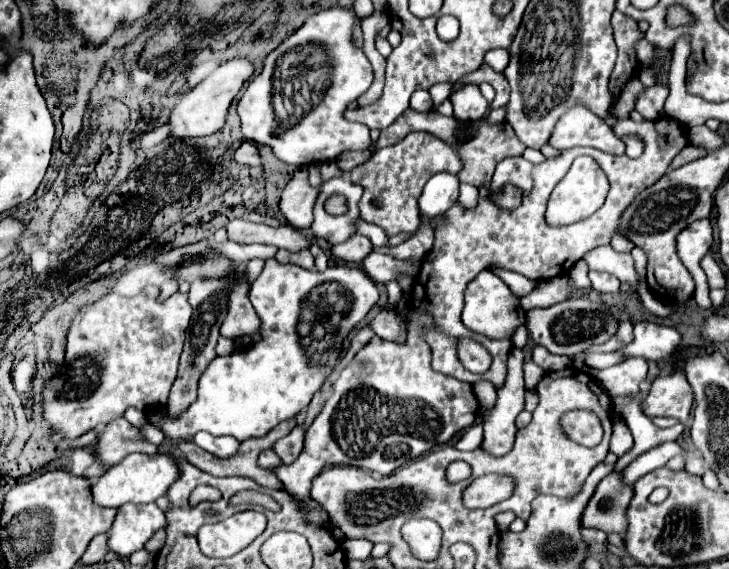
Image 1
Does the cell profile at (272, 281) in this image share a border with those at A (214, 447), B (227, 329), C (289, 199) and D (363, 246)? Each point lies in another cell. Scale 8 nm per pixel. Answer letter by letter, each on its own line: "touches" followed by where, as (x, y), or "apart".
A: touches (216, 436)
B: touches (254, 309)
C: apart
D: touches (349, 263)

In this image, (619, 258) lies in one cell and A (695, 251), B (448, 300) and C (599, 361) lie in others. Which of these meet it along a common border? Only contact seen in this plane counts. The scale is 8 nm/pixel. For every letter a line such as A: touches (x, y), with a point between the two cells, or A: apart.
A: apart
B: touches (595, 248)
C: apart

